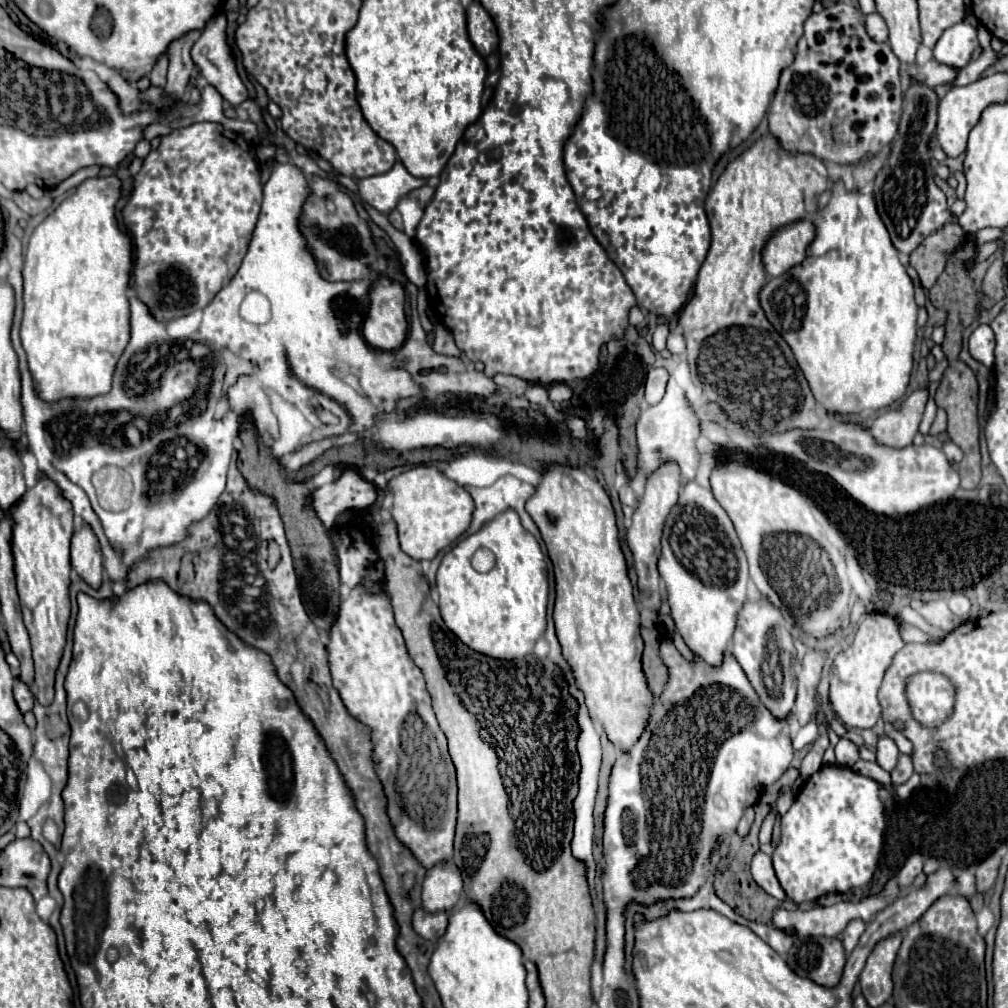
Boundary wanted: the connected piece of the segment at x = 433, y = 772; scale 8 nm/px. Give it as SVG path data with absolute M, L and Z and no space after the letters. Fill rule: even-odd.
M363 580L359 586L351 588L347 596L341 596L339 612L329 628L329 668L333 676L333 686L339 690L347 710L363 724L371 728L371 740L375 744L377 776L383 782L389 800L389 818L395 826L397 838L415 854L415 858L431 868L437 862L451 860L453 856L453 836L457 822L457 780L455 766L447 752L447 738L437 724L435 712L431 708L431 696L425 688L423 672L411 662L403 634L393 618L393 608L387 594L373 592L373 582ZM405 724L405 750L401 748L401 730Z

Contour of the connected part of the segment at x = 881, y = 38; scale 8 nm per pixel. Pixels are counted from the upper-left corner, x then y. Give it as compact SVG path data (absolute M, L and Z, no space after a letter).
M877 12L865 16L865 30L875 42L887 42L887 24Z

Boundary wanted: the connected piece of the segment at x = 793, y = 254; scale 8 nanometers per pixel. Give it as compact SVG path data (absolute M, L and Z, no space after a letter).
M797 220L775 230L761 250L761 260L767 276L775 278L797 266L805 258L805 250L813 236L815 226L811 220Z

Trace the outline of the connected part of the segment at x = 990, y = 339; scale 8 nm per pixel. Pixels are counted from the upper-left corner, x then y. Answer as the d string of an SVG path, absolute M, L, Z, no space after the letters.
M979 324L971 338L969 338L969 352L975 360L983 362L987 368L993 366L993 350L995 350L995 334L991 330L991 326L987 324Z

